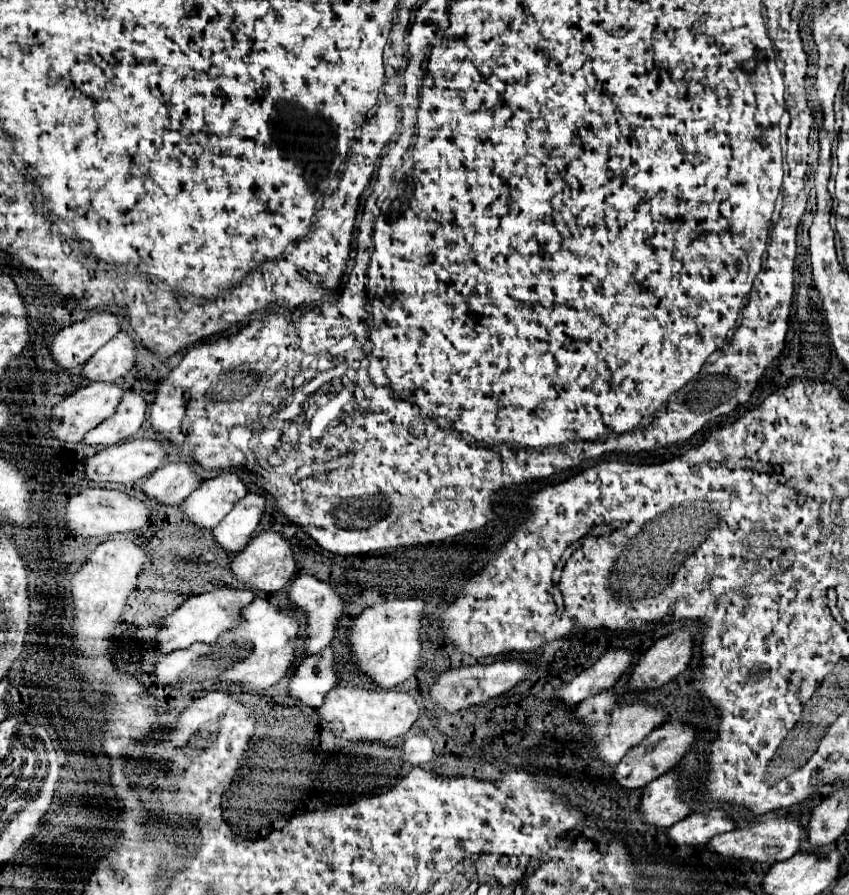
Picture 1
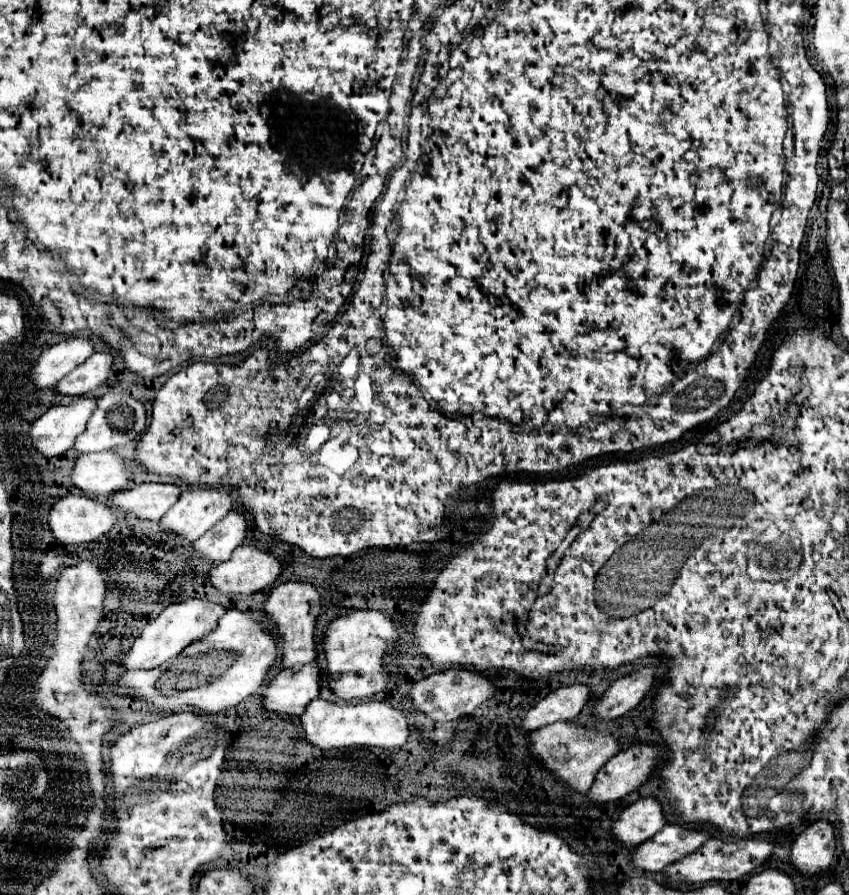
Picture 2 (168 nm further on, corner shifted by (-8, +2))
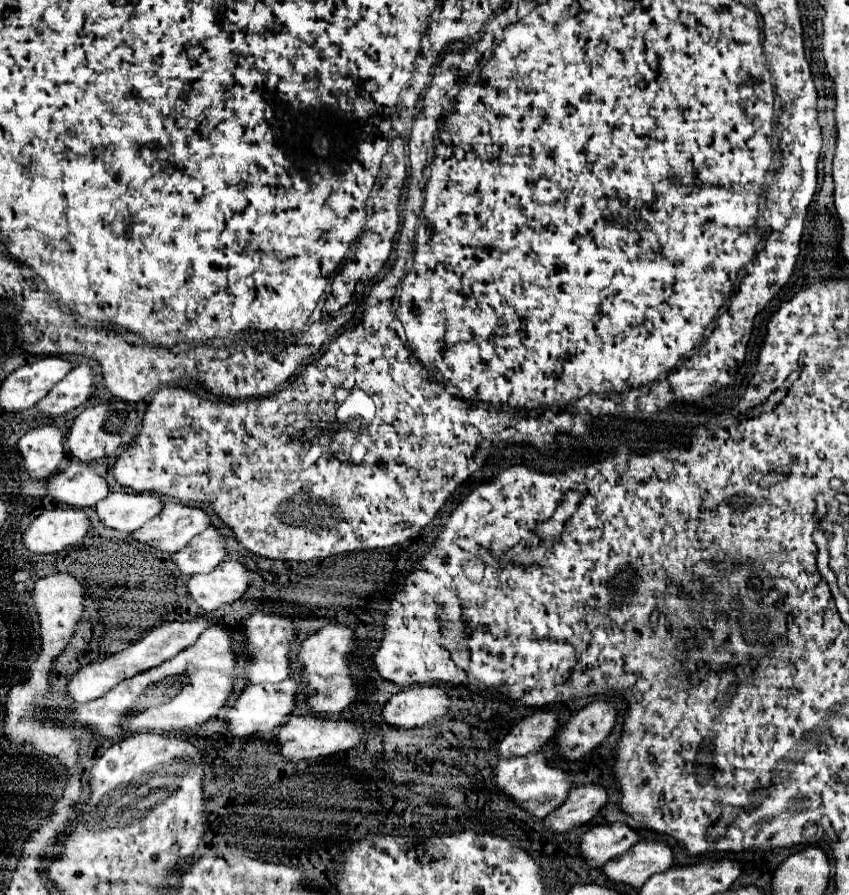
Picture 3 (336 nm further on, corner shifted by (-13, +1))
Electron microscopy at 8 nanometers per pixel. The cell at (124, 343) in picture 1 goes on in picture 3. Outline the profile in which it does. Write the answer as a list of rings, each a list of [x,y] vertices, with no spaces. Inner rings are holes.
[[[79,364],[57,384],[57,388],[49,392],[49,396],[37,402],[39,412],[47,416],[59,416],[73,408],[83,406],[93,392],[93,382],[95,382],[93,368],[89,364]]]

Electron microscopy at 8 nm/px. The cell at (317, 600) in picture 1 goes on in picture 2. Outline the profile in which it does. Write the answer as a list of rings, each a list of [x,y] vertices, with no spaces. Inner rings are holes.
[[[288,581],[278,587],[274,587],[262,607],[262,611],[274,621],[278,635],[282,637],[282,669],[294,667],[294,665],[306,665],[316,659],[316,649],[314,649],[314,625],[316,617],[320,613],[320,597],[316,589],[308,583],[298,583],[298,581]]]

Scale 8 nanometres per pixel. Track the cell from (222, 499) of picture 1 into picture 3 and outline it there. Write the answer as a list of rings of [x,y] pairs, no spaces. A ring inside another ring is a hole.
[[[167,500],[161,514],[135,530],[133,538],[165,552],[179,552],[193,536],[205,532],[209,526],[211,518],[203,508]]]

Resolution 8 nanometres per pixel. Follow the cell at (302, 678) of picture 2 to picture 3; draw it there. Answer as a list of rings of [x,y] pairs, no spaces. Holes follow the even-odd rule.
[[[287,678],[279,684],[249,684],[243,690],[243,694],[237,698],[233,708],[225,714],[225,720],[227,720],[231,734],[237,738],[265,736],[265,734],[271,734],[275,728],[281,728],[295,708],[297,694],[299,694],[301,686],[303,686],[303,682],[299,682],[295,678]]]

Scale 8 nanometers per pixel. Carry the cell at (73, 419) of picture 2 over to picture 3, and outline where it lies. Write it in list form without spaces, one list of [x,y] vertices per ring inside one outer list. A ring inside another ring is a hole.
[[[41,426],[29,430],[21,440],[19,440],[19,450],[23,454],[25,466],[33,478],[47,478],[51,476],[61,460],[65,458],[65,438],[67,438],[67,428],[65,426]]]

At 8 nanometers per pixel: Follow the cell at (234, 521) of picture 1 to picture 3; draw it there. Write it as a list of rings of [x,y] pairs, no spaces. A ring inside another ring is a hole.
[[[211,526],[205,532],[197,534],[183,550],[175,552],[171,560],[179,566],[181,574],[199,574],[199,572],[213,572],[217,564],[223,562],[227,556],[225,536],[219,528]]]

